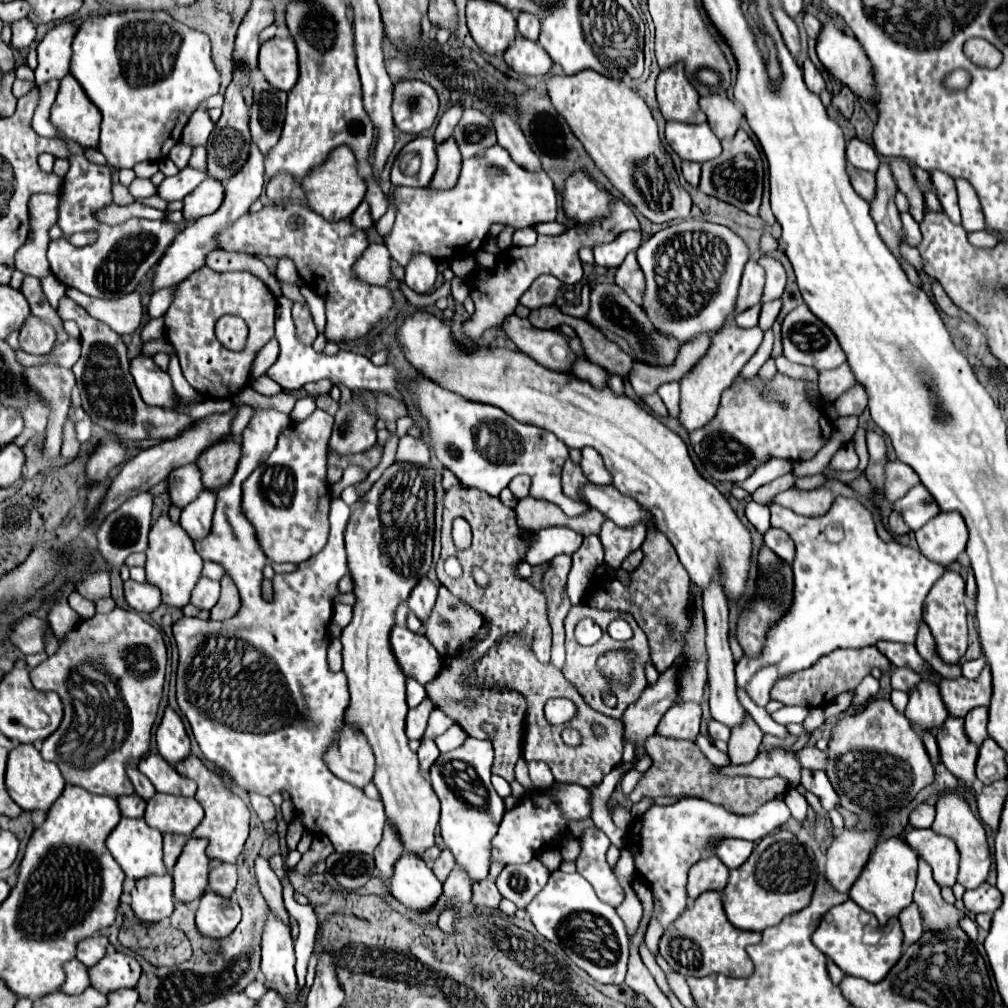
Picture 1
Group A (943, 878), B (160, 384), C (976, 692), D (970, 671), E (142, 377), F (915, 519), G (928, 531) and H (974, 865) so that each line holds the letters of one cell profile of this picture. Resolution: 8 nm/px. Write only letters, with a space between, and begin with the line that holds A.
A
B E
C
D
F
G
H

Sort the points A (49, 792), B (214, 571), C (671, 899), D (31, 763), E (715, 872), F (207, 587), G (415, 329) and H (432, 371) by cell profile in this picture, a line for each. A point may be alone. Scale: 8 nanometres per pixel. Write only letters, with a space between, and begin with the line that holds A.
A D
B
C
E
F
G H

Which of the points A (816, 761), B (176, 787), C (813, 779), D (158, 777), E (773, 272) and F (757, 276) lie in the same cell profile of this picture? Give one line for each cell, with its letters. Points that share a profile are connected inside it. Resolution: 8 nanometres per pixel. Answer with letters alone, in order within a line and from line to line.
A
B D
C
E
F

